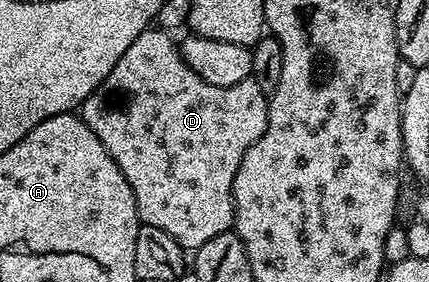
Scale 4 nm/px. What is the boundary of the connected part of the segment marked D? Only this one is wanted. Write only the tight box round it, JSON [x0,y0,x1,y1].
[78,27,268,251]

